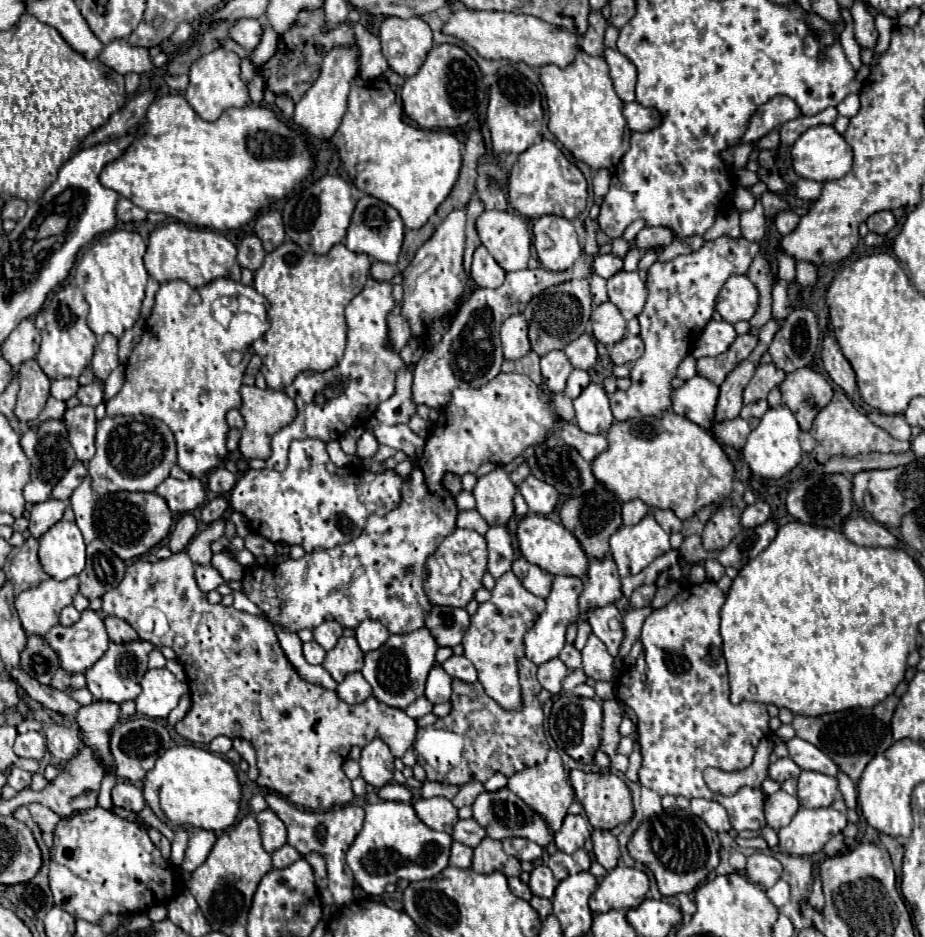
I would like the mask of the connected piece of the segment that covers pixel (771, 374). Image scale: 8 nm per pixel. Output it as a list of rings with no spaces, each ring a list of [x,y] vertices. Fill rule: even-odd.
[[[760,364],[756,368],[756,374],[748,382],[748,386],[744,388],[744,404],[766,398],[768,392],[772,388],[780,386],[784,378],[786,378],[786,374],[782,370],[778,370],[774,364]]]

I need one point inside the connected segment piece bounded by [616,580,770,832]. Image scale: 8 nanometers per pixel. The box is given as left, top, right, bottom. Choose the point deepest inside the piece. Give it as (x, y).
(687, 723)

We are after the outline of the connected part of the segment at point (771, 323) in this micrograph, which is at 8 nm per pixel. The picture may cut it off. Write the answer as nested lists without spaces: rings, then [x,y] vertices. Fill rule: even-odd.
[[[770,318],[762,328],[760,328],[760,332],[758,332],[758,346],[754,348],[754,350],[768,350],[768,346],[770,346],[770,342],[772,342],[772,338],[774,338],[774,334],[778,332],[778,328],[780,328],[780,320],[776,320],[776,318]]]

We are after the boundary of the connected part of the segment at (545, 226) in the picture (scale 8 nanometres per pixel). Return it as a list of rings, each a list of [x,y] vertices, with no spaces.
[[[540,216],[534,220],[534,248],[546,270],[568,270],[580,256],[582,246],[570,220],[562,216]]]

